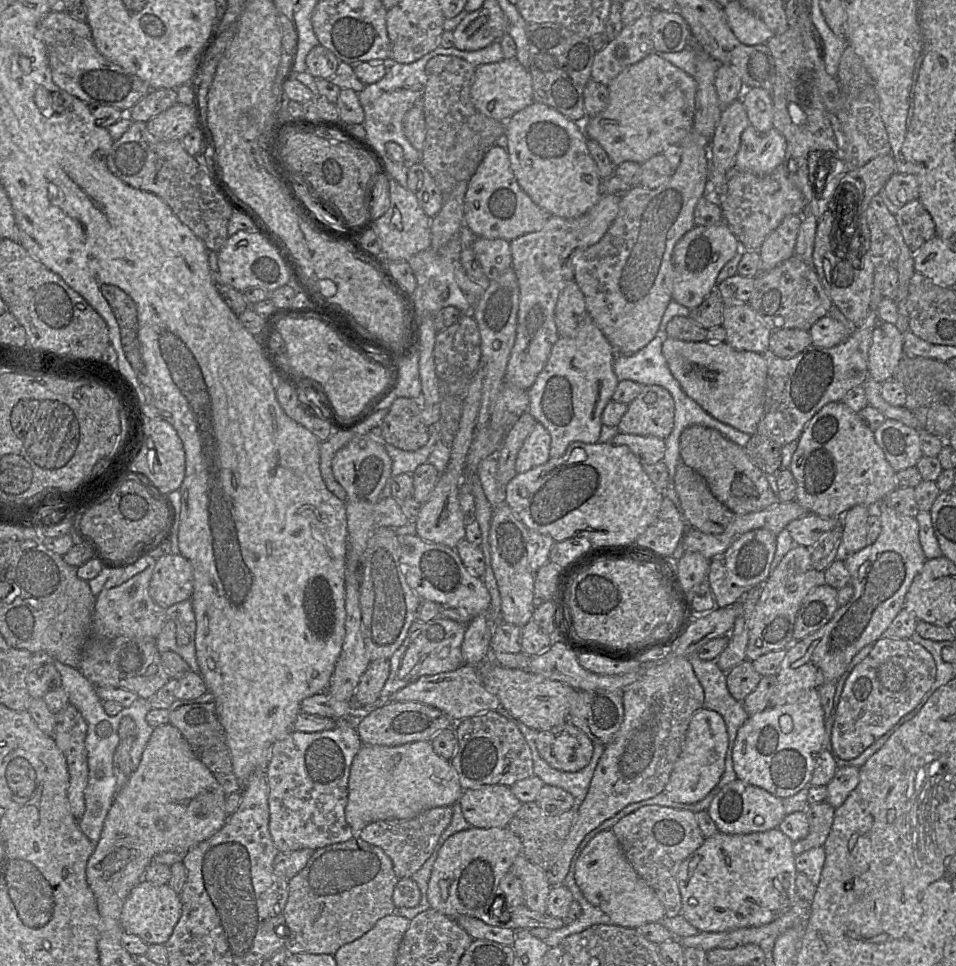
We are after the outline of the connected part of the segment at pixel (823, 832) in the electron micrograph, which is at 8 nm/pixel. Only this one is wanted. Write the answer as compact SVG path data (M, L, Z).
M824 801L808 805L805 813L809 822L809 833L804 839L793 843L795 856L824 845L832 828L835 809Z

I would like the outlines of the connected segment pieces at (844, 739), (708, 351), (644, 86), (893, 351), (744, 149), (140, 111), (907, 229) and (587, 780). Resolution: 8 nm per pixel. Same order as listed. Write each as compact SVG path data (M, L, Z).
M881 637L874 642L869 655L854 667L841 693L831 733L837 757L852 760L886 734L930 690L936 670L931 653L910 638Z
M667 337L663 354L674 377L686 393L717 417L754 435L762 418L768 364L763 354L738 351L724 342L685 341Z
M653 52L611 81L609 103L598 115L587 117L585 134L602 146L614 166L625 161L642 164L668 146L680 144L693 129L697 89L693 75Z
M880 322L874 329L869 349L869 377L884 383L892 379L903 352L904 336L896 325Z
M751 124L743 131L736 155L735 169L754 174L767 174L784 162L787 150L785 136L775 127L767 132L758 132Z
M176 89L151 90L127 112L127 115L132 121L147 123L175 103L177 103Z
M919 199L899 208L895 218L906 245L914 254L936 235L934 220Z
M502 706L496 711L513 722L524 735L532 751L534 776L539 777L545 785L561 788L572 794L576 801L582 802L587 796L594 772L606 745L594 743L592 760L585 768L577 772L560 771L552 768L540 755L537 749L538 731L523 724Z

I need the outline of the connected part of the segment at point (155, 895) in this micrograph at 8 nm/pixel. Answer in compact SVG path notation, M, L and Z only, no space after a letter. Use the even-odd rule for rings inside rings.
M142 880L126 898L121 912L124 933L140 937L147 944L165 944L181 917L180 894L168 884L155 885Z

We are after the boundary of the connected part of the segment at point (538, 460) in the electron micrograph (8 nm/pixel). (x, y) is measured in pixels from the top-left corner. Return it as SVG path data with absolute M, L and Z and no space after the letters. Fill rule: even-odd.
M537 422L518 453L517 472L527 472L548 462L551 458L551 443L552 438L548 429L541 422Z

